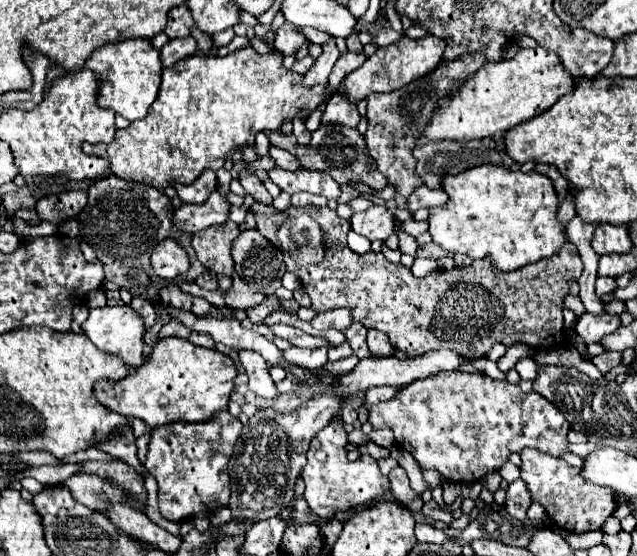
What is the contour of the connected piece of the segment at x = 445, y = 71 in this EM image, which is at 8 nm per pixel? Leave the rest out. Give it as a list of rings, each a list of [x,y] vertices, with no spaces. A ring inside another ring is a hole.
[[[464,54],[456,60],[442,60],[440,66],[436,66],[430,74],[424,74],[422,78],[410,82],[404,88],[382,92],[382,94],[370,94],[368,96],[368,130],[366,130],[366,146],[370,150],[370,156],[374,158],[378,170],[386,176],[388,184],[396,190],[394,200],[398,208],[406,210],[406,198],[422,186],[422,178],[416,174],[416,162],[412,156],[412,150],[416,146],[416,140],[424,134],[428,120],[434,116],[434,110],[438,108],[438,98],[450,98],[454,92],[462,88],[474,72],[480,70],[480,66],[486,64],[486,58],[482,54]]]

